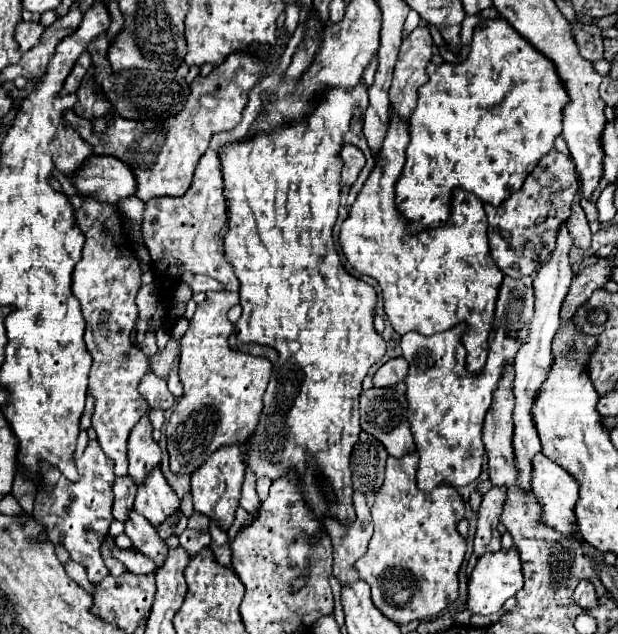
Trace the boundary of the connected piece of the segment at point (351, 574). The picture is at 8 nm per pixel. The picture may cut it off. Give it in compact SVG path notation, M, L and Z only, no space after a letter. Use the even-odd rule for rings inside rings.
M354 493L354 507L356 507L356 521L350 527L344 527L332 517L324 519L324 529L332 539L332 547L334 547L332 575L340 581L342 587L358 581L358 571L354 563L366 553L368 541L374 533L370 509L366 507L366 501L360 493Z

